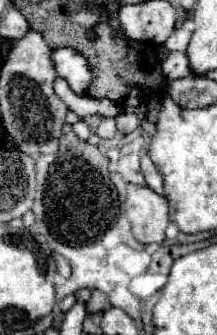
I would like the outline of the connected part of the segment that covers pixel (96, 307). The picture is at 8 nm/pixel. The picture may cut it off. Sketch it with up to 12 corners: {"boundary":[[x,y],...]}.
{"boundary":[[93,290],[87,312],[103,312],[109,306],[107,294]]}

